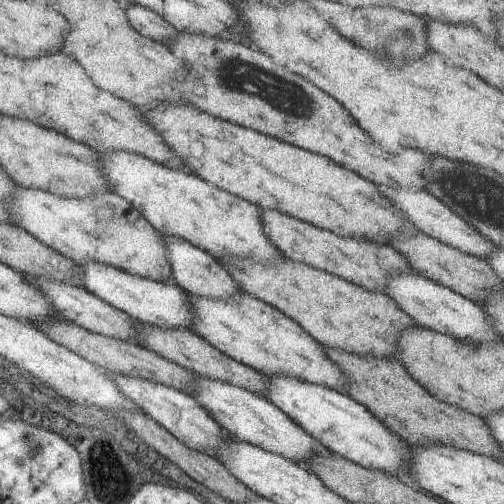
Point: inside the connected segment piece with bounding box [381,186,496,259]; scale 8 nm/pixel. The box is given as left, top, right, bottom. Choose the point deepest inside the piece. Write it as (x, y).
(429, 215)

